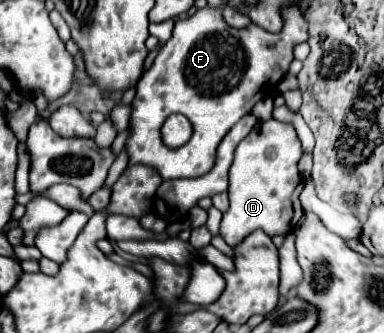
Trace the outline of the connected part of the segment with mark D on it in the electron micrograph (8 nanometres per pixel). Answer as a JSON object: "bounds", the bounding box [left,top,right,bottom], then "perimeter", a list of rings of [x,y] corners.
{"bounds":[220,122,304,246],"perimeter":[[[259,122],[238,144],[230,168],[230,208],[220,224],[220,234],[228,246],[238,246],[248,234],[258,228],[268,236],[278,236],[294,230],[304,214],[298,200],[304,188],[304,180],[298,170],[300,158],[300,140],[294,126],[288,122]]]}

